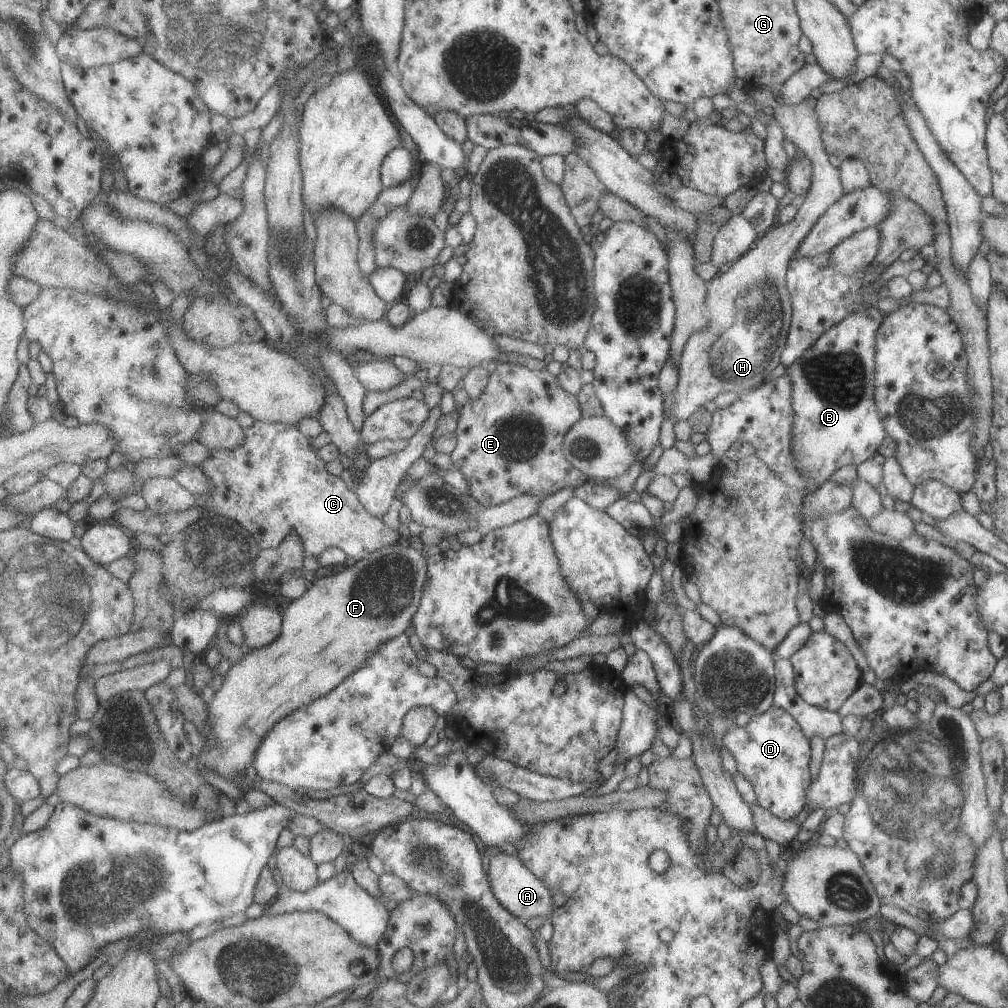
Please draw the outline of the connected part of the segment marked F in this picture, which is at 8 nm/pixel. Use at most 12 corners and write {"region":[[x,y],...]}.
{"region":[[398,544],[316,580],[229,670],[201,764],[229,781],[421,609]]}

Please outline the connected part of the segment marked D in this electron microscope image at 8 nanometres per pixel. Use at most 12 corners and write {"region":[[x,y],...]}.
{"region":[[781,707],[722,745],[782,821],[807,808],[811,745]]}

